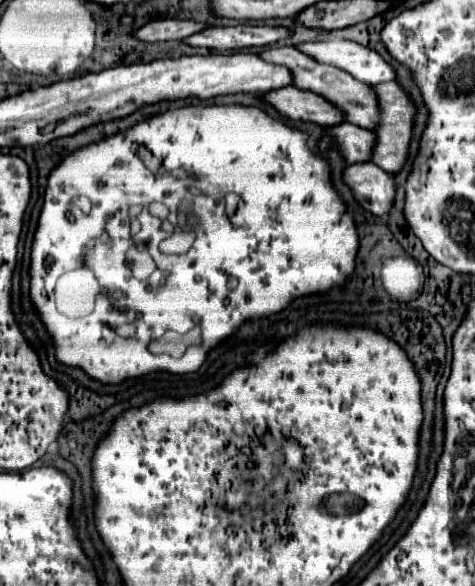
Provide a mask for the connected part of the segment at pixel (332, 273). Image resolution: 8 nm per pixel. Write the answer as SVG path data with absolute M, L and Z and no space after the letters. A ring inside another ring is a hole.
M189 106L153 116L129 128L125 134L79 148L51 172L31 252L31 298L49 332L57 340L57 360L67 366L83 368L95 380L115 384L129 376L141 376L153 370L167 370L173 374L195 372L203 364L207 352L233 334L245 318L269 316L283 310L291 298L343 284L343 278L355 268L355 254L357 230L353 218L329 182L329 166L325 158L307 148L307 136L303 132L289 128L281 120L273 120L259 108ZM147 162L159 162L159 166L153 170ZM191 188L197 188L201 194L193 196ZM227 192L243 194L233 214L225 212L223 198ZM75 196L87 196L91 200L91 214L83 214L71 204ZM183 200L187 200L201 218L201 232L197 234L197 240L187 256L165 256L157 246L159 242L155 242L153 260L157 270L147 280L137 280L129 268L127 286L119 292L99 292L95 310L85 318L69 318L57 310L57 278L63 272L81 268L81 254L85 254L85 246L89 246L89 242L97 242L97 238L105 234L111 214L119 212L123 222L129 224L129 206L149 206L151 202L159 201L168 204L168 220L176 225L175 213ZM123 324L133 324L135 332L119 332ZM195 326L201 328L201 348L187 348L181 358L149 352L149 342L161 338L165 330L189 332Z

